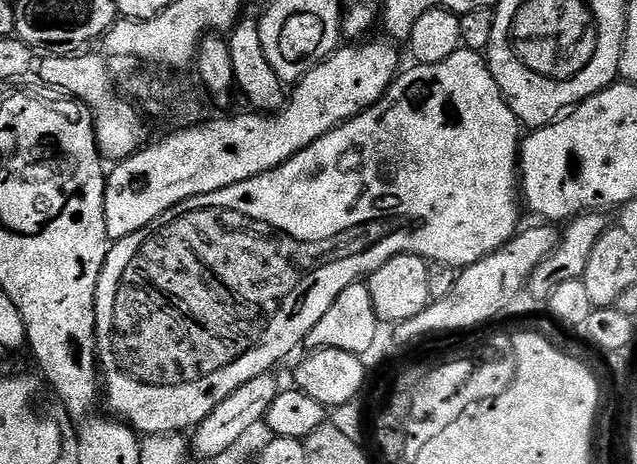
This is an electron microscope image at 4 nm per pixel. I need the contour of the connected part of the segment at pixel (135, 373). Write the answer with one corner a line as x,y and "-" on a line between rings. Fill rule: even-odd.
459,47
455,53
448,55
448,59
440,63
415,64
413,68
407,73
406,70
399,72
381,101
377,101
370,109
364,110
343,125
328,131
280,167
264,175
256,175
244,183
236,183
232,187
224,187
220,191
188,199
164,211
164,215
148,223
148,227
111,244
110,254
106,256
106,262
100,271
94,306
96,347
100,381
104,386
104,401
105,404
106,401
110,404
109,412
117,420
125,421
139,435
193,430
204,419
208,419
208,415
212,415
212,411
216,411
216,407
224,403
224,399
228,399
228,395
232,395
236,387
244,387
248,379
256,379
256,375
271,372
277,361
284,360
297,345
301,346
308,331
312,331
312,327
316,327
316,323
324,319
328,307
336,303
336,295
340,295
344,287
357,285
363,279
369,278
370,274
384,267
388,259
411,253
423,257
427,263
439,261
461,271
466,266
492,255
497,249
509,246
510,240
520,229
520,146
524,140
524,133
518,117
510,110
506,98
498,89
487,58
481,52
-
234,213
242,220
235,233
-
253,221
259,221
270,229
254,229
-
198,261
203,261
207,271
218,280
210,285
210,301
218,305
219,319
230,321
227,325
218,321
215,325
206,326
206,321
202,318
202,308
206,305
206,285
198,278

